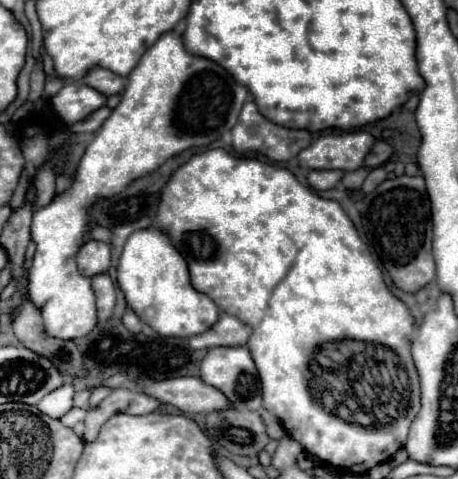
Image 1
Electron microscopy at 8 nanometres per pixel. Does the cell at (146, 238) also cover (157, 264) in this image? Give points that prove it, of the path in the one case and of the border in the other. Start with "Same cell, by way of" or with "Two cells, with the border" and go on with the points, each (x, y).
Same cell, by way of (148, 252)

